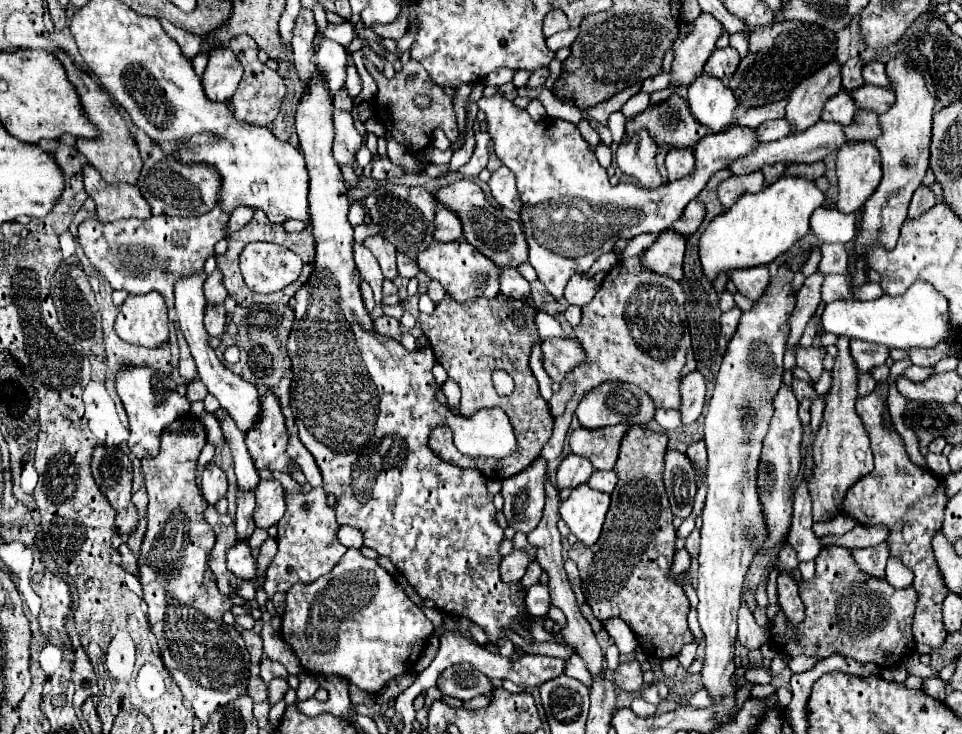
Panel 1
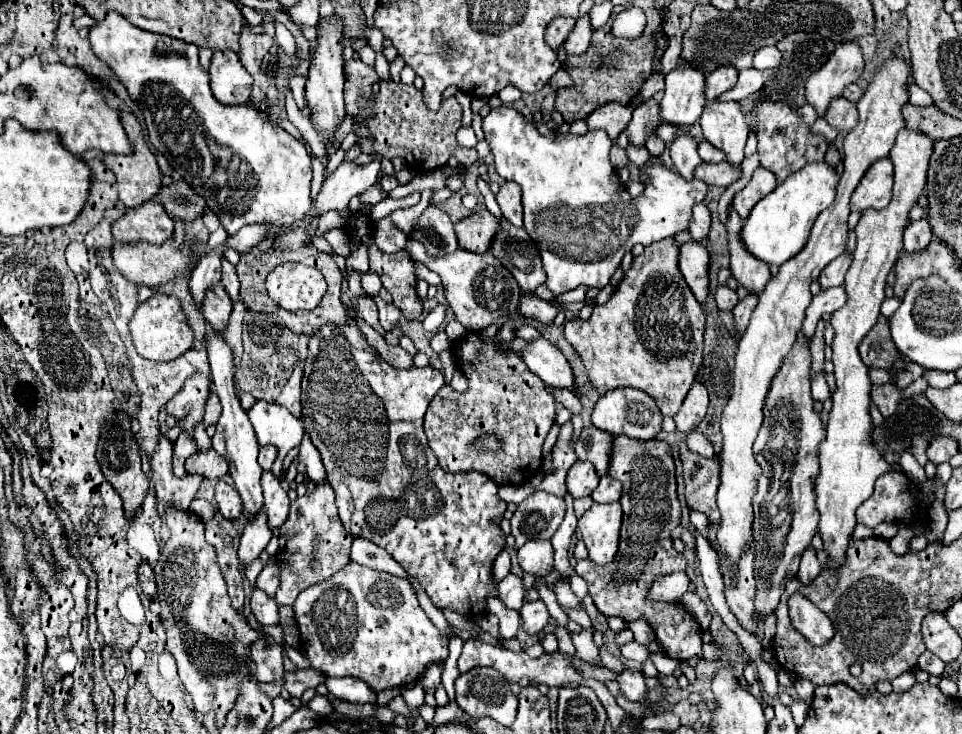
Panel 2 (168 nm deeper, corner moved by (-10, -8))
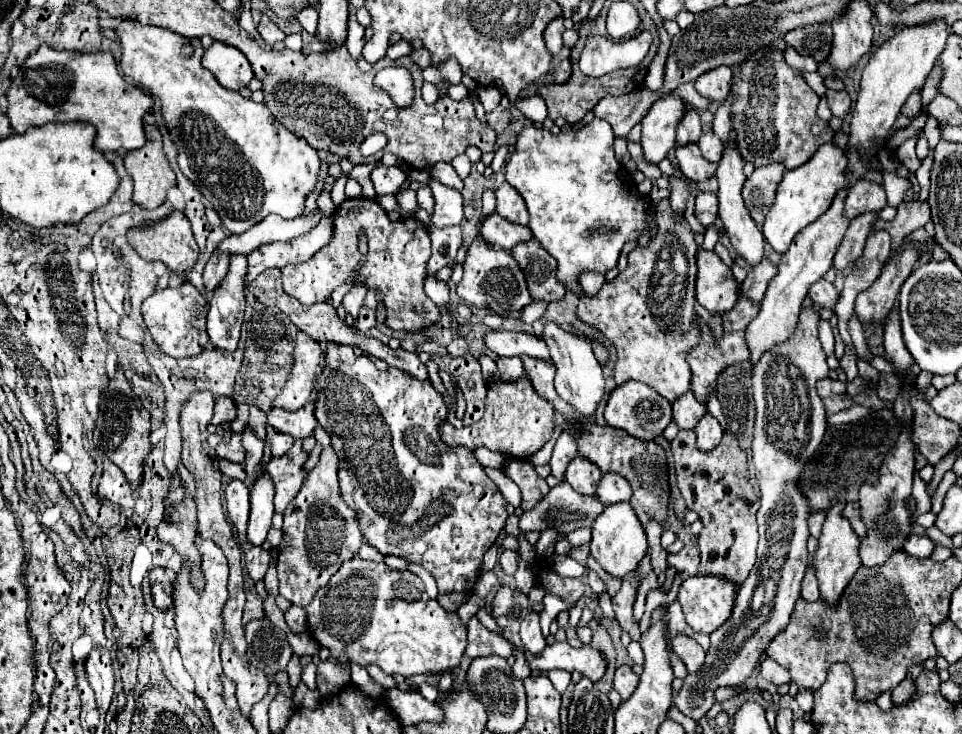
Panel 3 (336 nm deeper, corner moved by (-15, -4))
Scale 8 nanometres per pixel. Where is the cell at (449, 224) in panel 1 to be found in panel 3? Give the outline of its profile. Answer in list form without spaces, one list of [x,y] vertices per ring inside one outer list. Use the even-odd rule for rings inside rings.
[[[491,214],[487,220],[481,222],[479,226],[481,238],[491,242],[491,246],[501,248],[505,252],[511,252],[513,246],[521,242],[533,240],[531,230],[521,224],[511,224],[509,220],[503,220],[499,214]]]

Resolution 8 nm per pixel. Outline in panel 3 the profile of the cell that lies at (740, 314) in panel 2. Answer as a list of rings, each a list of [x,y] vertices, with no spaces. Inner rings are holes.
[[[763,256],[763,260],[749,270],[745,282],[743,282],[743,290],[741,290],[741,296],[753,300],[753,302],[761,302],[763,298],[763,292],[767,290],[767,284],[773,280],[777,272],[777,266],[767,258]]]

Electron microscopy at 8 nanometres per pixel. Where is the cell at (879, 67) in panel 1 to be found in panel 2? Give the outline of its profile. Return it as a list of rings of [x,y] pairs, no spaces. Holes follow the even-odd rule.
[[[908,84],[906,90],[908,90],[908,98],[910,98],[910,102],[916,104],[916,106],[928,106],[928,104],[932,102],[930,94],[924,92],[922,88],[918,88],[916,84]]]

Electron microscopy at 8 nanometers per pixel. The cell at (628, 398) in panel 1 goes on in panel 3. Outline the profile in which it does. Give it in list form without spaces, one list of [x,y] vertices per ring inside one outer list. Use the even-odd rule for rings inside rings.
[[[629,380],[629,382],[617,386],[611,392],[603,416],[605,416],[605,420],[607,420],[609,426],[625,430],[631,436],[635,436],[637,440],[649,442],[653,438],[661,436],[663,430],[669,426],[669,422],[671,422],[671,404],[663,396],[659,396],[653,388],[649,388],[647,384]]]

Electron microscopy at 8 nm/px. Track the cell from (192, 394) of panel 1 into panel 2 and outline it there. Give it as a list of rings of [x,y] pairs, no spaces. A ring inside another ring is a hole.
[[[212,392],[208,396],[208,402],[206,402],[206,408],[204,408],[204,424],[214,424],[220,416],[220,400],[218,400],[218,394]]]

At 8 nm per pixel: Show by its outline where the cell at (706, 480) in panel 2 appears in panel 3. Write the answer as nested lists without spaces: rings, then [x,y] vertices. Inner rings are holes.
[[[679,430],[677,438],[671,442],[671,452],[675,458],[675,476],[681,496],[687,500],[687,508],[695,510],[703,522],[703,530],[697,538],[701,548],[701,572],[723,574],[735,584],[743,584],[755,564],[759,540],[755,518],[759,510],[759,496],[749,484],[747,452],[739,446],[731,432],[723,434],[717,448],[699,452],[691,430]]]

